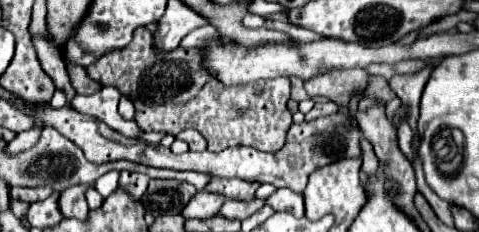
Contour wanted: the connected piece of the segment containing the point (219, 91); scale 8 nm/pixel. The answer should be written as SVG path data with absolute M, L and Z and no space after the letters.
M137 28L131 44L119 52L107 52L95 64L87 66L87 74L103 86L115 86L121 94L127 94L135 104L135 122L143 132L165 132L177 136L181 130L195 128L207 140L209 152L221 152L229 146L253 146L263 152L277 152L285 144L285 134L291 126L291 112L287 110L289 100L289 78L261 80L261 84L245 86L223 86L201 68L201 48L177 48L169 54L157 54L153 48L153 36L147 28Z

